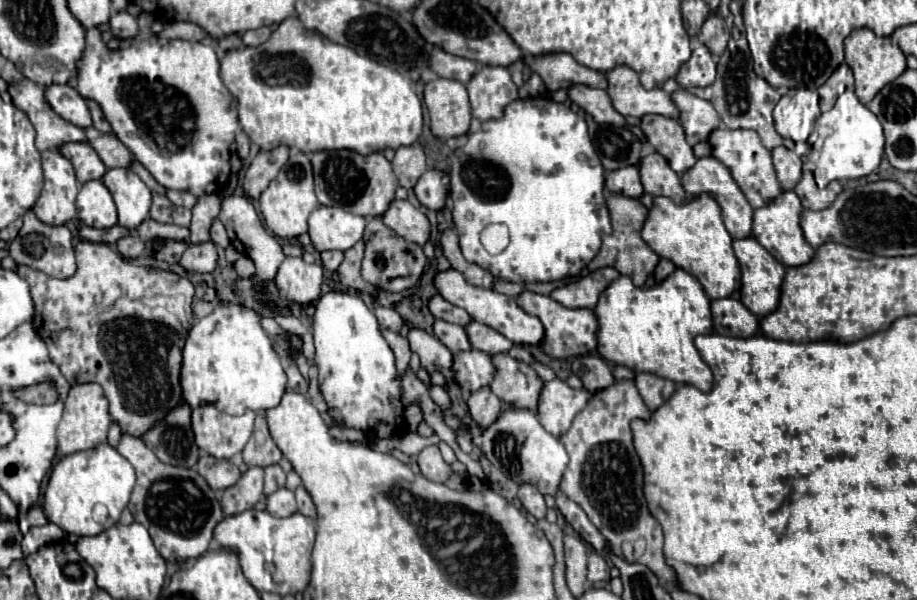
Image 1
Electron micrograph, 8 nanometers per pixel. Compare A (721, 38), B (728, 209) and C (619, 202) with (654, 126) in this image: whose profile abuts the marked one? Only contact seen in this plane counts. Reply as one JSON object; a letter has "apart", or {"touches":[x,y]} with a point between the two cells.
{"A":"apart","B":{"touches":[689,168]},"C":"apart"}

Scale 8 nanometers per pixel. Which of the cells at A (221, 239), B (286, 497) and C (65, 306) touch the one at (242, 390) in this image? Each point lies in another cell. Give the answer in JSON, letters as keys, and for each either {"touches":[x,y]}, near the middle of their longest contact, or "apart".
{"A":"apart","B":"apart","C":{"touches":[181,362]}}

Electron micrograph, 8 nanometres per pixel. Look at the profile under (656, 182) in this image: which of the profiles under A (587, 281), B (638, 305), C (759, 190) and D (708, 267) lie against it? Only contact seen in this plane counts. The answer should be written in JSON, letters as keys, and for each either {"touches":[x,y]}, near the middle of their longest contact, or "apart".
{"A":"apart","B":"apart","C":"apart","D":{"touches":[672,199]}}

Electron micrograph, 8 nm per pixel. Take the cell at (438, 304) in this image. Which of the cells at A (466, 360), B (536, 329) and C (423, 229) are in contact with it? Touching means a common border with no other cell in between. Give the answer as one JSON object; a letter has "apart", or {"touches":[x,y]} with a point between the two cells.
{"A":"apart","B":{"touches":[455,305]},"C":"apart"}

